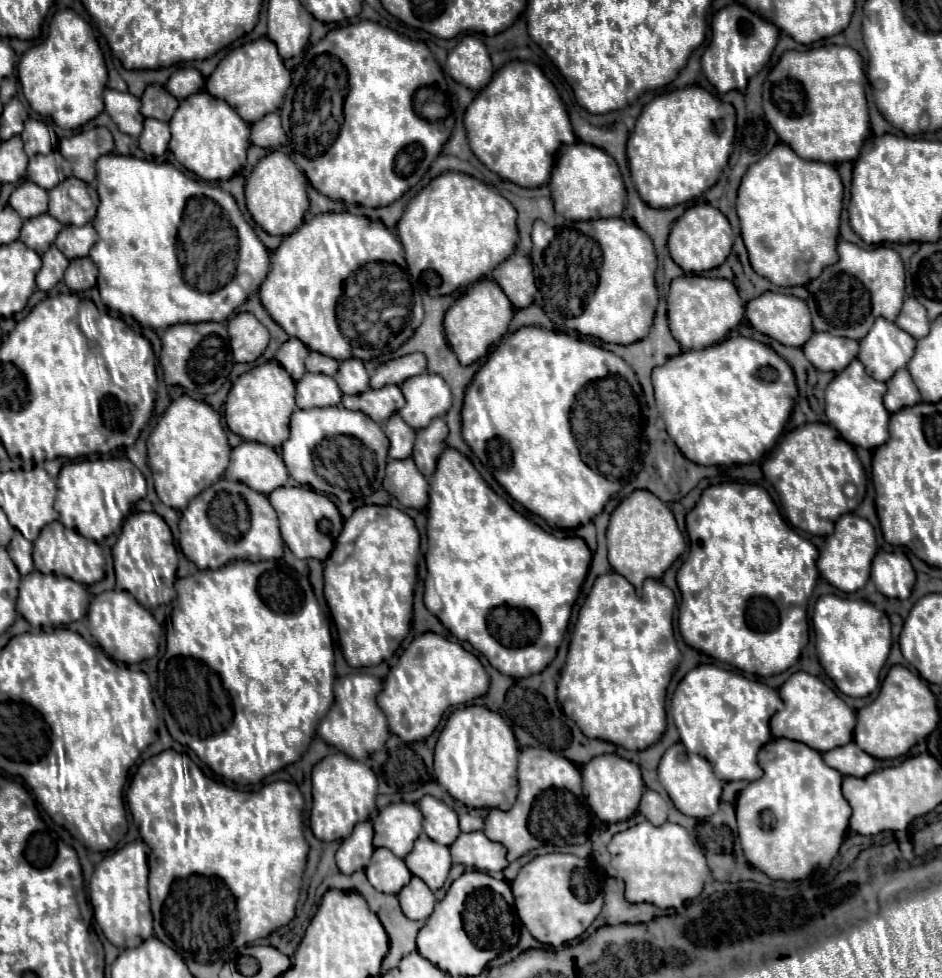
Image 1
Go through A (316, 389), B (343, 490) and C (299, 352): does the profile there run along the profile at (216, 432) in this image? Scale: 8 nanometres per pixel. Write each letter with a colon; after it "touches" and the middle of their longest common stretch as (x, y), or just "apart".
A: apart
B: apart
C: apart

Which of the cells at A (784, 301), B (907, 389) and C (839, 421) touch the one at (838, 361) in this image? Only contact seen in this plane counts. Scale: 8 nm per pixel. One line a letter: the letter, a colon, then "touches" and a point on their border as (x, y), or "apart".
A: touches (807, 340)
B: apart
C: touches (845, 366)

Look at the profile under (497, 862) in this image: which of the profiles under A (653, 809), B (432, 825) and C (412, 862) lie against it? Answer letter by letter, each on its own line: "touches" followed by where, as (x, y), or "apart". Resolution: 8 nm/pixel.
A: apart
B: touches (455, 840)
C: touches (450, 856)

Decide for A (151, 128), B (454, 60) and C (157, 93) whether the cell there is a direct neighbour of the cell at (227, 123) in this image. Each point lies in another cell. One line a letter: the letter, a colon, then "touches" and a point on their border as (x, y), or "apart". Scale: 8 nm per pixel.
A: touches (170, 135)
B: apart
C: touches (175, 112)

